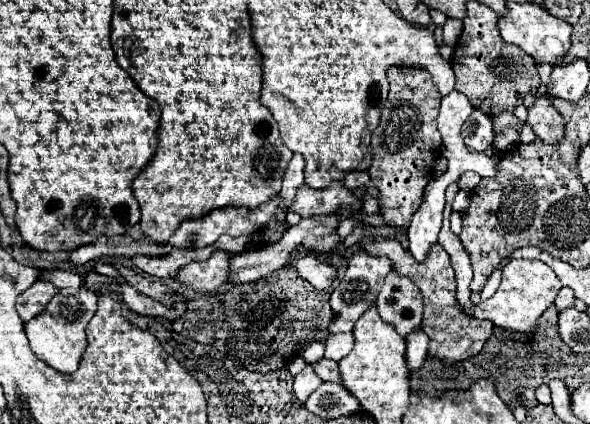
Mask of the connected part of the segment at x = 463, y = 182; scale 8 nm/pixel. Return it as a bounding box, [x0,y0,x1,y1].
[458,171,480,193]

